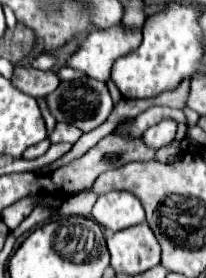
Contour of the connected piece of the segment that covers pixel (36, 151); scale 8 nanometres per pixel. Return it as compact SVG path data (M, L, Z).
M46 138L44 142L40 142L40 144L36 144L36 146L30 146L30 148L24 152L24 158L26 158L26 160L34 160L34 158L42 156L42 154L48 150L48 146L50 146L50 140Z

